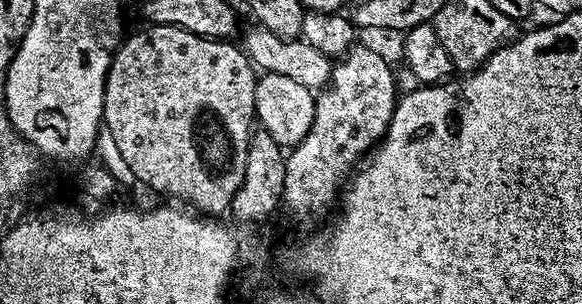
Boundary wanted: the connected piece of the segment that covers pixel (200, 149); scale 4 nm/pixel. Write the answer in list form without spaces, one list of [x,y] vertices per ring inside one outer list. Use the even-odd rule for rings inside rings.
[[[150,24],[147,29],[147,32],[138,32],[132,37],[129,35],[125,42],[119,44],[118,51],[114,54],[114,61],[110,63],[104,86],[104,110],[102,111],[104,130],[112,134],[112,138],[116,138],[116,146],[120,149],[124,162],[132,166],[132,174],[136,174],[139,185],[147,184],[152,191],[159,192],[162,196],[171,196],[174,199],[171,201],[181,202],[183,205],[191,204],[191,206],[186,206],[207,217],[221,217],[223,215],[221,212],[224,214],[230,212],[230,204],[234,200],[234,195],[244,182],[244,166],[248,162],[250,134],[256,124],[254,111],[254,91],[258,85],[256,68],[246,52],[230,40],[209,40],[206,36],[197,36],[188,30],[167,24]]]

